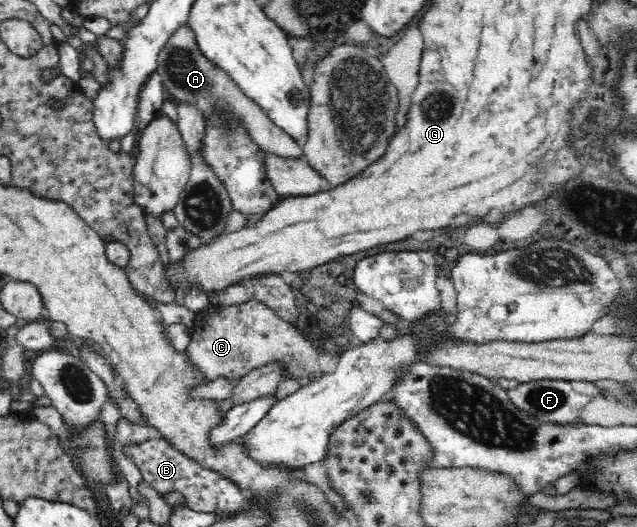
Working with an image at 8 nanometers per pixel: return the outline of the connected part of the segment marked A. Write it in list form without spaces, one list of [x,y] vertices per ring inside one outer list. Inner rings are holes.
[[[188,22],[180,25],[166,45],[162,47],[158,55],[157,72],[162,78],[164,91],[170,97],[174,97],[177,103],[188,102],[198,107],[202,112],[204,121],[222,118],[220,126],[222,129],[234,129],[234,127],[246,128],[246,134],[258,144],[263,151],[287,157],[288,159],[299,159],[303,156],[302,148],[295,139],[292,139],[285,131],[282,131],[267,115],[266,112],[234,83],[223,69],[216,67],[199,50],[195,33],[189,27]],[[222,114],[222,117],[217,117]],[[226,120],[226,123],[223,121]]]

